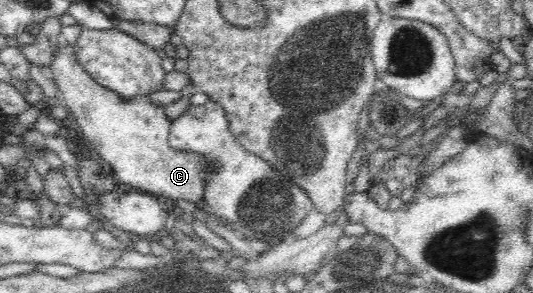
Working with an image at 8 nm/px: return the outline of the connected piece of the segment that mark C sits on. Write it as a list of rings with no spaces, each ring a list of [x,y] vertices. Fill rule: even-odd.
[[[70,45],[61,46],[51,64],[53,79],[56,82],[58,90],[63,95],[63,105],[73,114],[79,130],[83,132],[82,143],[93,152],[99,154],[111,168],[113,168],[114,177],[123,184],[129,184],[137,190],[151,195],[159,195],[173,200],[189,201],[197,205],[202,202],[203,191],[206,180],[210,175],[208,168],[210,162],[204,159],[204,156],[193,154],[192,152],[173,150],[168,143],[168,134],[173,120],[166,117],[163,106],[154,105],[148,95],[135,96],[133,100],[124,100],[116,92],[99,86],[83,70],[75,56],[75,50]]]

